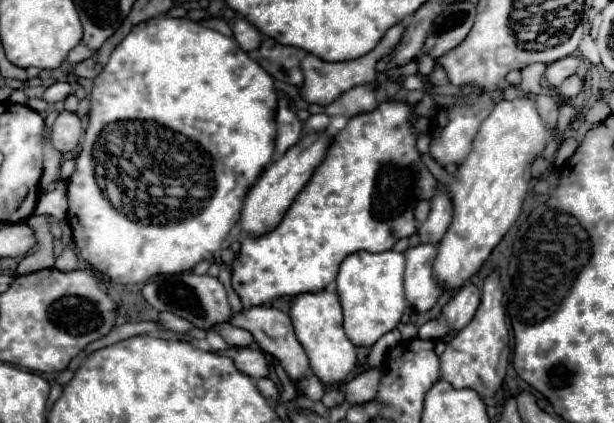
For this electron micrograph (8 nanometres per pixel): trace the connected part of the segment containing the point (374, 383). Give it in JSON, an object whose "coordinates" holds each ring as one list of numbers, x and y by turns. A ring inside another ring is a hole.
{"coordinates":[[372,367,368,371,364,371,362,375,354,377,352,381,342,385,342,391,346,395,346,401,350,403,368,403,374,399,378,385,380,385,380,377,382,377,382,369,380,367]]}

